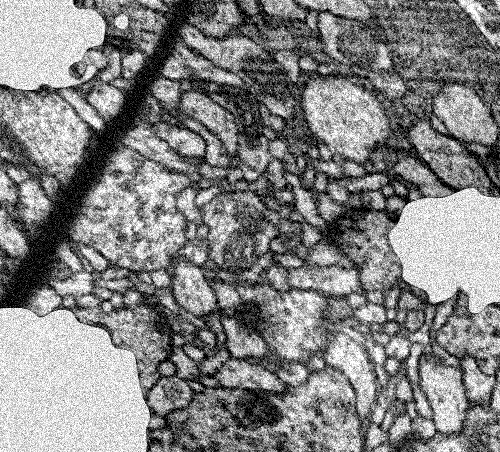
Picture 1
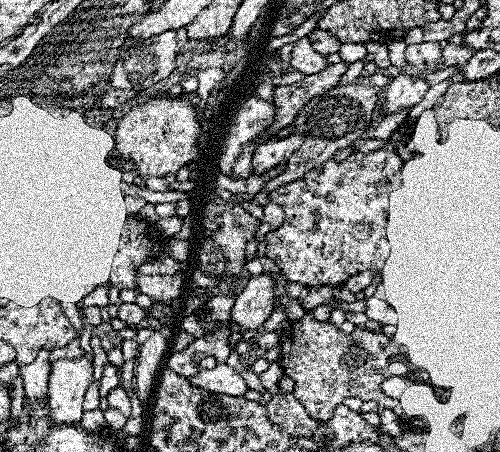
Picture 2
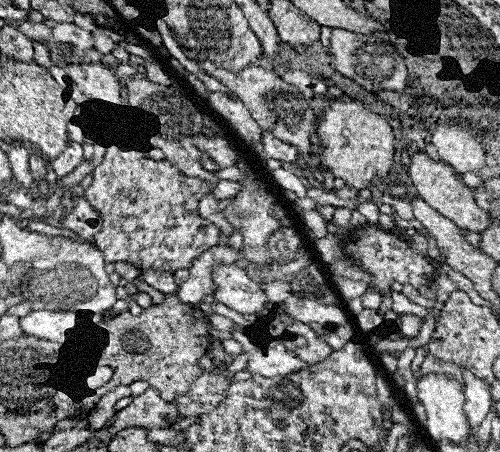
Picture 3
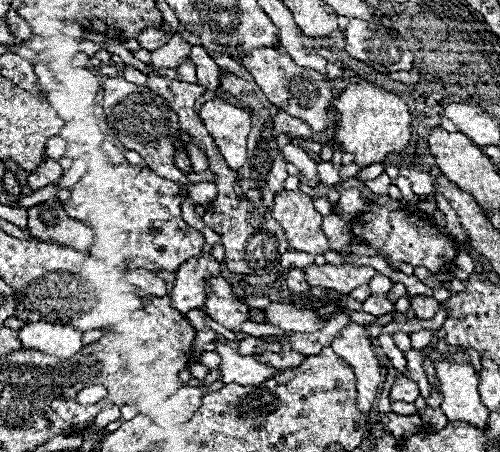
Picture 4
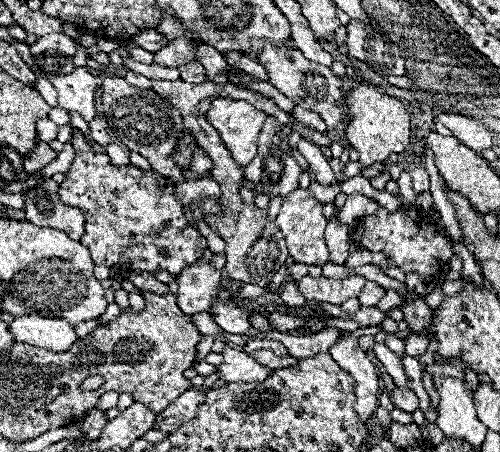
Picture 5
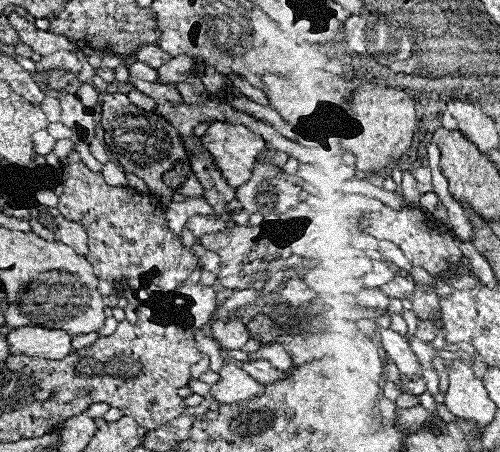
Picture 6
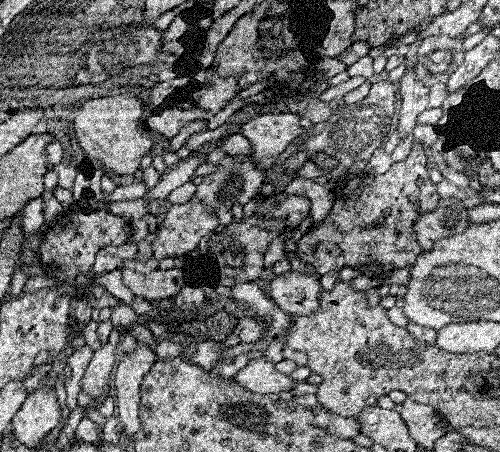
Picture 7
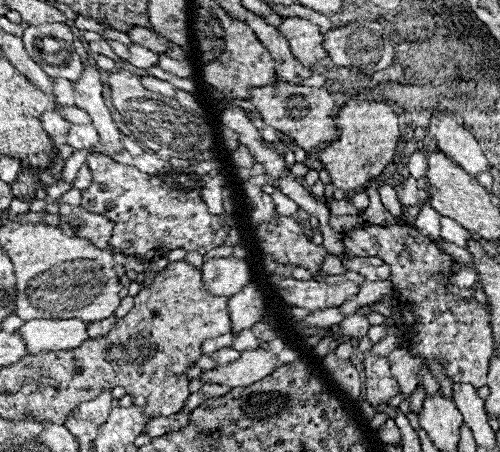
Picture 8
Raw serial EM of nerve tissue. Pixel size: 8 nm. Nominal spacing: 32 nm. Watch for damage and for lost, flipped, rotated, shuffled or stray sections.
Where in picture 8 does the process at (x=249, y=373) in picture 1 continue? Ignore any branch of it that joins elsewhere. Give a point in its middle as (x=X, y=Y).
(x=253, y=366)

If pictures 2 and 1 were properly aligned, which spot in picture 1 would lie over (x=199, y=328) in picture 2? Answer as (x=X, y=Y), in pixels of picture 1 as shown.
(x=259, y=326)

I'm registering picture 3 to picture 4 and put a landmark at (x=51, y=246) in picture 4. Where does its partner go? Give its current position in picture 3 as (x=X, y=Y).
(x=63, y=236)

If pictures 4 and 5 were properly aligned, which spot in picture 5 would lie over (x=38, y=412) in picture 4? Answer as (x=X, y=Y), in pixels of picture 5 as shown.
(x=37, y=405)

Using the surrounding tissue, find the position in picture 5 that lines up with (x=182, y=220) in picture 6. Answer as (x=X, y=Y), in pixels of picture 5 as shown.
(x=189, y=196)

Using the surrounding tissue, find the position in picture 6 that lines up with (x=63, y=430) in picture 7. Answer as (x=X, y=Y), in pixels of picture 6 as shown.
(x=443, y=416)

